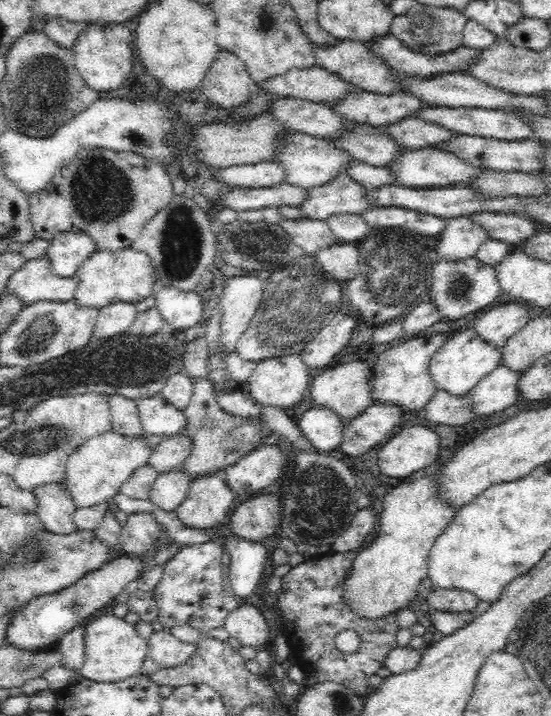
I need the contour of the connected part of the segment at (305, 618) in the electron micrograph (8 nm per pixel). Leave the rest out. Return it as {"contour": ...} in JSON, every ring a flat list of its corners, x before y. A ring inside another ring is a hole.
{"contour":[[331,550,329,553,323,555,314,555,308,560,294,566,282,578,281,589,275,593,275,610,281,617,282,626,284,628,284,635,287,637,287,642,291,648,291,660,294,664,300,666,304,673,302,685,304,688,309,688,318,683,325,683,326,681,334,681,357,692,358,695,367,698,372,692,373,688,368,682,370,676,374,676,378,672,378,668,385,666,384,660,386,656,398,648,398,620,396,620,396,613,400,609,396,609,393,613,382,615,381,617,364,617,358,616,358,613,352,608,352,603,346,599,346,584,347,579,352,575,356,556,360,550,336,552],[344,630,354,630,360,636,360,645,358,650,352,653,344,653,336,647,336,634,344,632]]}

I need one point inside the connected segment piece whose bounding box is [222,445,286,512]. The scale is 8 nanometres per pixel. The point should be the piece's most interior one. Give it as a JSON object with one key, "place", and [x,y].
{"place":[245,479]}

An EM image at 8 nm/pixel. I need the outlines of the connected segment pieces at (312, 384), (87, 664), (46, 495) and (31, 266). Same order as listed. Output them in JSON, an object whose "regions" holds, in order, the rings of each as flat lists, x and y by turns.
{"regions":[[[364,360,332,366,309,382,308,394,316,407,329,408,341,420,350,419,358,416,373,404,369,387,369,372,370,367,366,366]],[[108,611,96,620,83,623,83,627,85,658,80,672,84,677,93,681,119,681,140,672,147,657,147,643,138,635,134,625]],[[62,482,40,484,32,492,36,497,34,514,48,531,69,533,78,529,73,521,77,507]],[[48,257,28,260,7,282,9,292,22,301,24,306,38,301,68,302,76,296,80,279,62,277,54,271]]]}

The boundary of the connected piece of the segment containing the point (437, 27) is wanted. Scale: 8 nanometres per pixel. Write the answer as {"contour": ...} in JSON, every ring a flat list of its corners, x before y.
{"contour":[[418,5,401,16,395,16,390,32,412,52,436,56,452,52,463,45,463,28,466,20,462,13,452,8]]}

